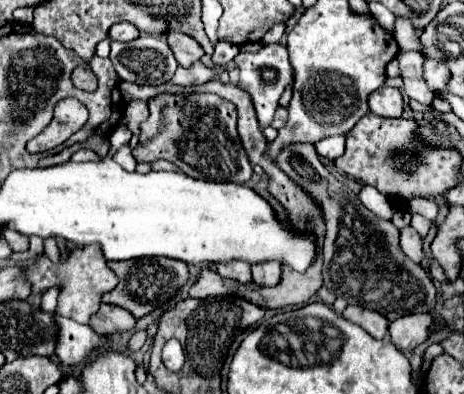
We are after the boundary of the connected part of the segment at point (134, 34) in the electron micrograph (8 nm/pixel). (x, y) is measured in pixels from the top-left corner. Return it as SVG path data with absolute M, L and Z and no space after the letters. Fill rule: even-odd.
M118 22L110 28L110 40L120 40L120 42L130 42L140 36L138 28L130 22Z

